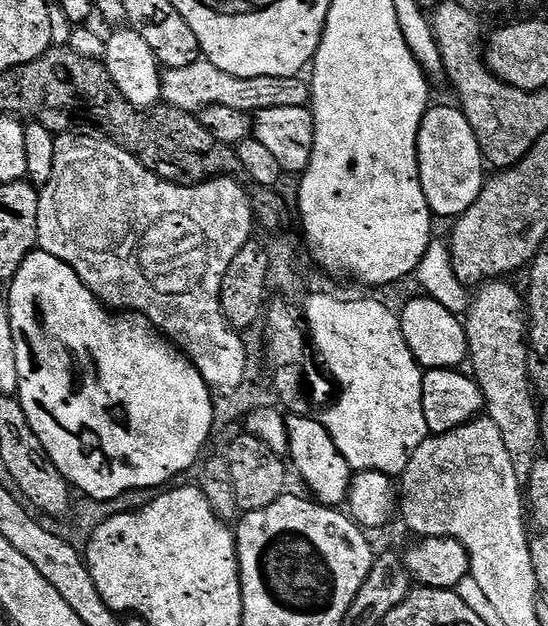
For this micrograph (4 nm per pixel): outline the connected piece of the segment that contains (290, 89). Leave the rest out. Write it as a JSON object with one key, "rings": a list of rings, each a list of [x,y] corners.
{"rings":[[[199,60],[195,64],[187,64],[187,68],[171,68],[162,73],[161,102],[167,106],[173,106],[177,110],[190,112],[199,112],[204,106],[211,104],[224,104],[226,108],[235,108],[247,115],[267,108],[308,107],[311,102],[311,86],[308,81],[301,81],[300,77],[240,78],[231,76],[231,72],[223,72],[219,68],[215,68],[215,64],[211,64],[208,60]]]}

